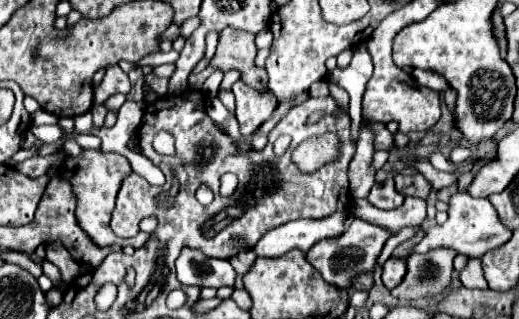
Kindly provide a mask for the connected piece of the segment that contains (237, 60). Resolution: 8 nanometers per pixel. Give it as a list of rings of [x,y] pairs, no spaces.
[[[225,28],[221,32],[221,40],[217,46],[217,52],[211,60],[211,66],[198,74],[190,74],[188,85],[190,88],[202,88],[205,80],[213,73],[213,70],[221,68],[223,72],[239,70],[243,76],[243,82],[253,88],[267,88],[267,72],[263,68],[257,68],[253,64],[257,54],[255,48],[255,34],[245,30],[233,30]]]

